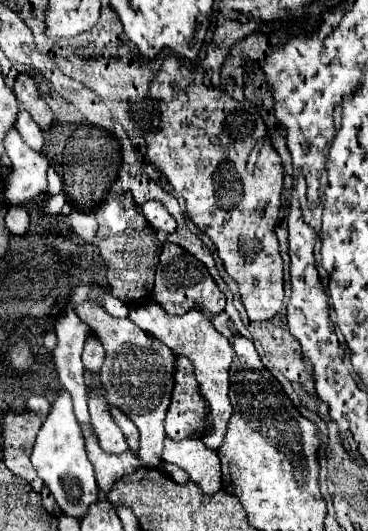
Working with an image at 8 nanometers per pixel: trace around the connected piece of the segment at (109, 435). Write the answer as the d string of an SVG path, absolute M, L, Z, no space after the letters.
M102 388L92 390L88 396L90 406L90 426L98 438L98 444L108 454L120 454L122 450L128 450L126 438L122 438L122 430L114 424L114 418L110 418L106 396L102 394Z

